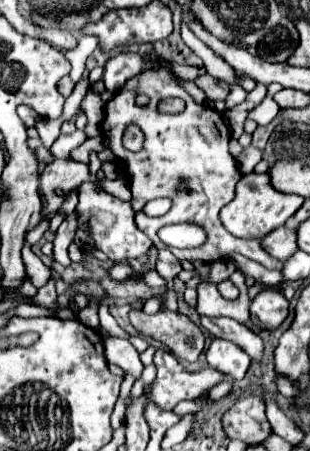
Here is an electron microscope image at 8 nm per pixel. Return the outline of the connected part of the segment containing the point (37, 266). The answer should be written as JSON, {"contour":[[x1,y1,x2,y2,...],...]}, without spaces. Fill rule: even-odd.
{"contour":[[24,241,24,247,22,247,22,259,24,259,24,265,26,265,26,273,32,281,34,287,44,287,46,281,50,279,50,269,34,255,32,251,32,245,28,241]]}

